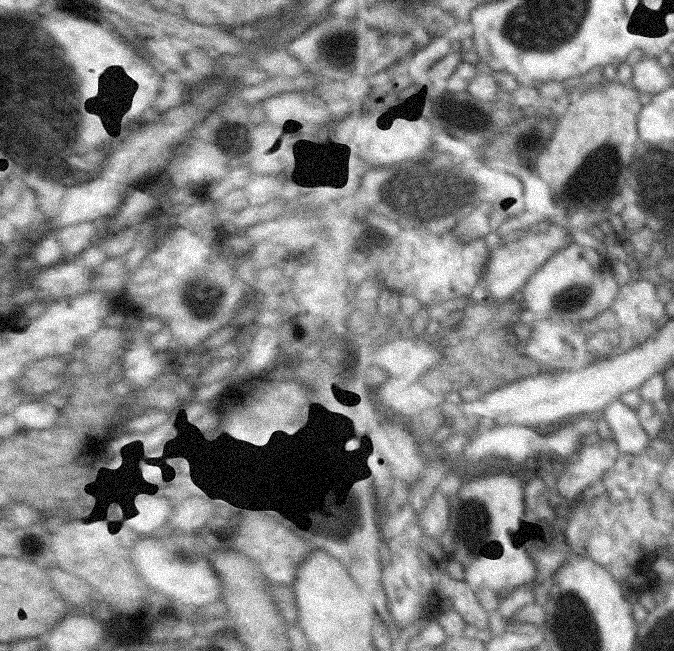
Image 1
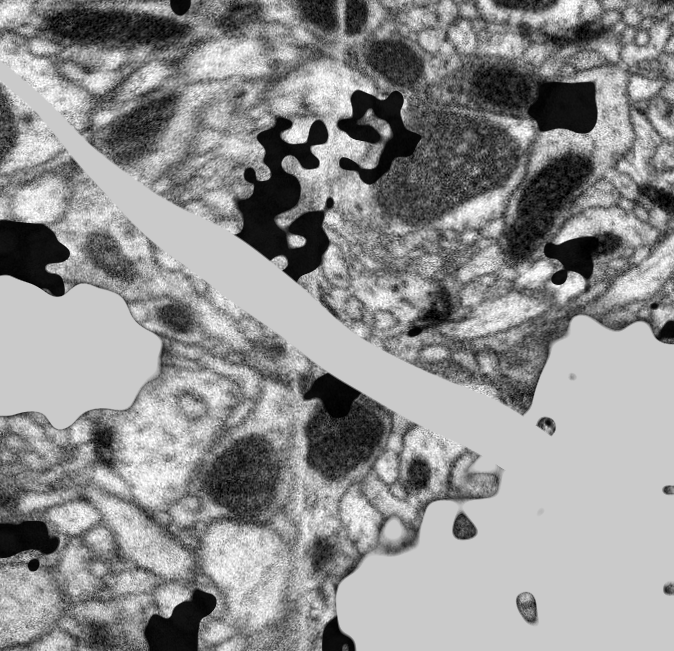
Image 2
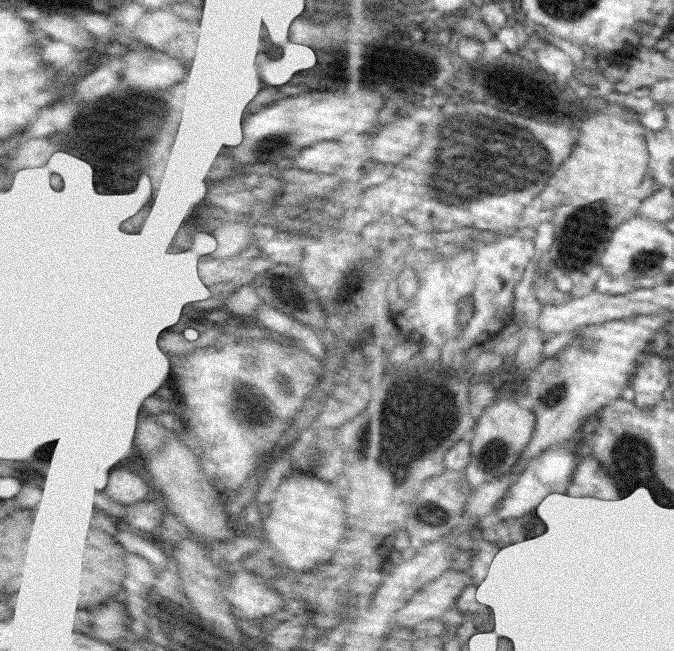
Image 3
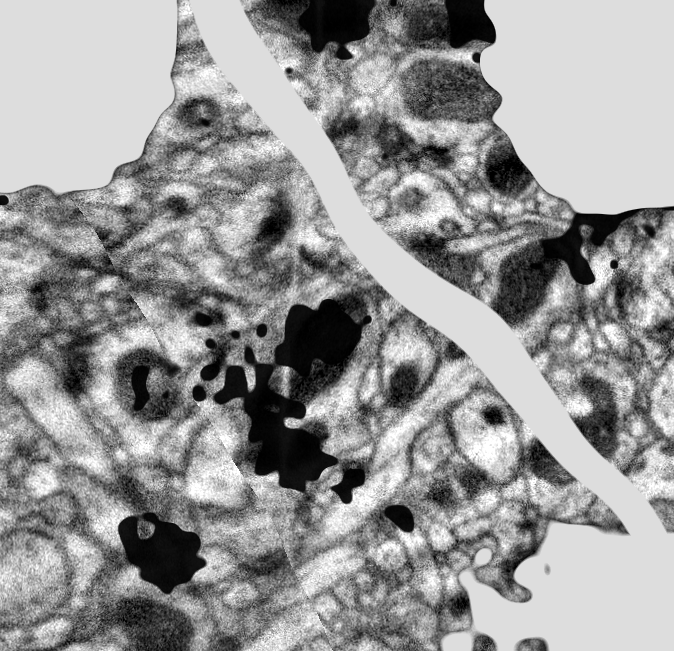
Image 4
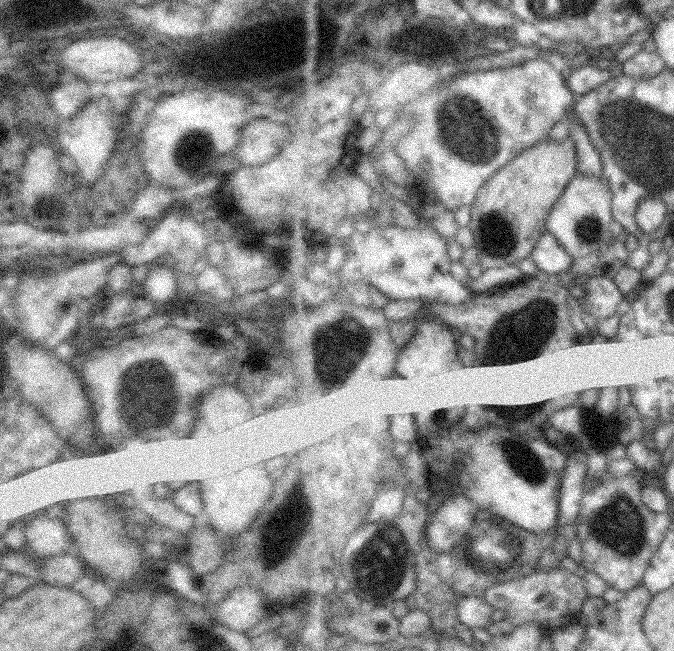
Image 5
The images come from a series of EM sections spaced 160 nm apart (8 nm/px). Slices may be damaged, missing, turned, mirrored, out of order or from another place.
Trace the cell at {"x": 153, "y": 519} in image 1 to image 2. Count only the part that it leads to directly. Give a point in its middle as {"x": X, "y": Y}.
{"x": 72, "y": 520}

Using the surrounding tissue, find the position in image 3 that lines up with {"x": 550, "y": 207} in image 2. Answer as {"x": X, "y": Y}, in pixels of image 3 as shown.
{"x": 594, "y": 222}

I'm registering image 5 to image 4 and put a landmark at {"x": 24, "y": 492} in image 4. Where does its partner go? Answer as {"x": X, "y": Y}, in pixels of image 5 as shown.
{"x": 45, "y": 550}

